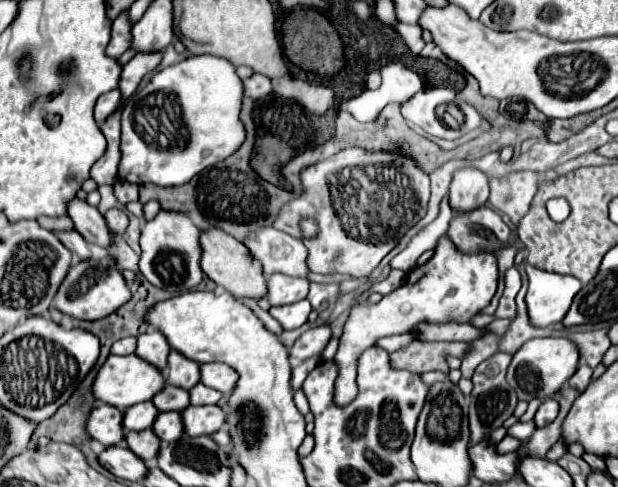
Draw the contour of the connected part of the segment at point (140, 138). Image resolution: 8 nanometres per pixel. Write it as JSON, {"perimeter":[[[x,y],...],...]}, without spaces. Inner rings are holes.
{"perimeter":[[[192,55],[184,61],[176,61],[170,67],[162,69],[150,79],[150,83],[144,89],[140,89],[132,99],[124,103],[120,139],[122,157],[118,163],[118,177],[136,185],[154,183],[162,187],[176,187],[188,183],[202,169],[220,163],[242,145],[244,125],[238,117],[240,103],[242,81],[236,75],[234,65],[222,57]],[[168,91],[174,93],[180,103],[182,121],[188,129],[188,139],[174,137],[168,133],[164,135],[166,125],[160,119],[160,111],[136,111],[142,107],[136,103],[156,103],[154,109],[162,107],[164,97],[168,97]]]}

